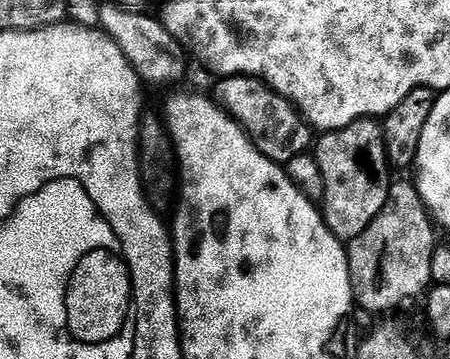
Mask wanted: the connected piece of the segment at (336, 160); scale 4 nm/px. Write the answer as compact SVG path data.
M365 119L356 121L353 125L348 125L344 129L335 129L332 133L323 134L319 138L318 148L314 153L314 161L318 166L318 181L324 184L324 205L322 201L322 212L324 222L338 240L345 243L351 243L358 235L362 235L362 231L366 231L366 227L370 227L370 223L375 219L384 206L388 204L390 189L387 184L383 185L380 181L375 181L368 174L368 156L379 146L382 141L382 125L379 120Z

